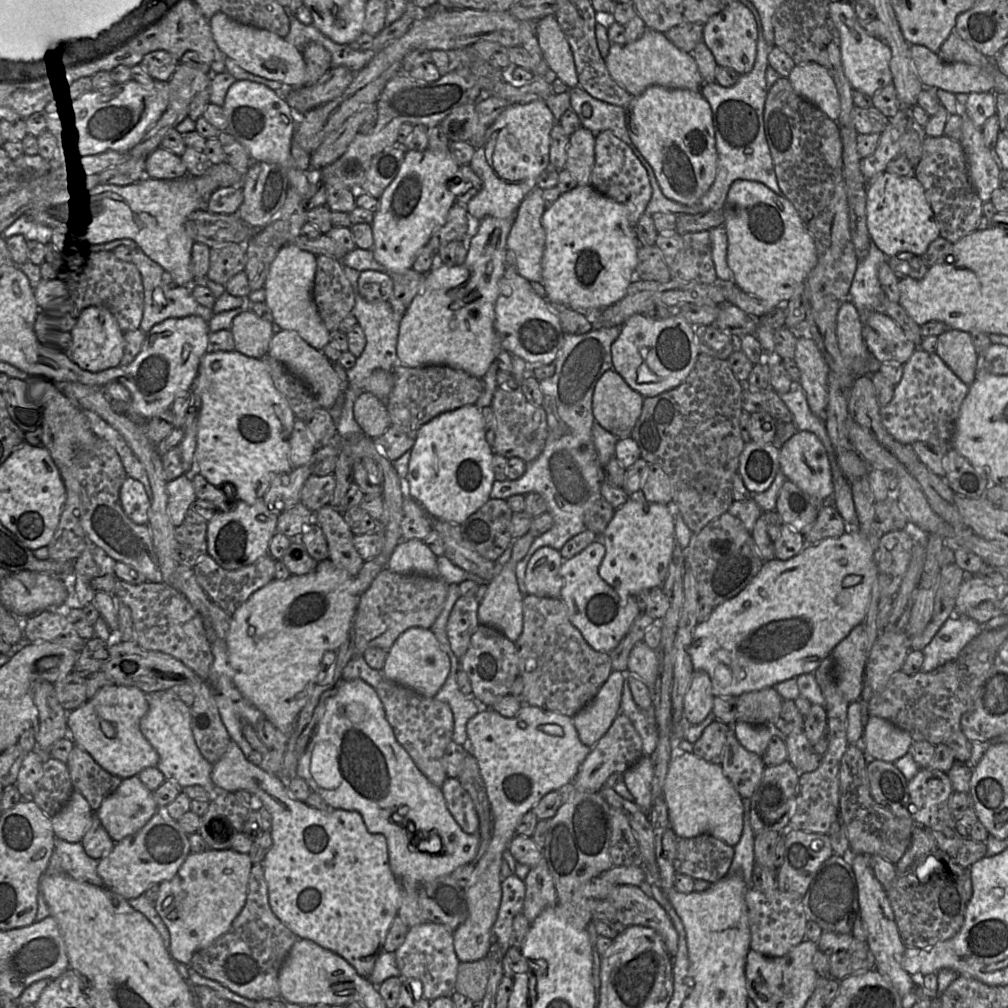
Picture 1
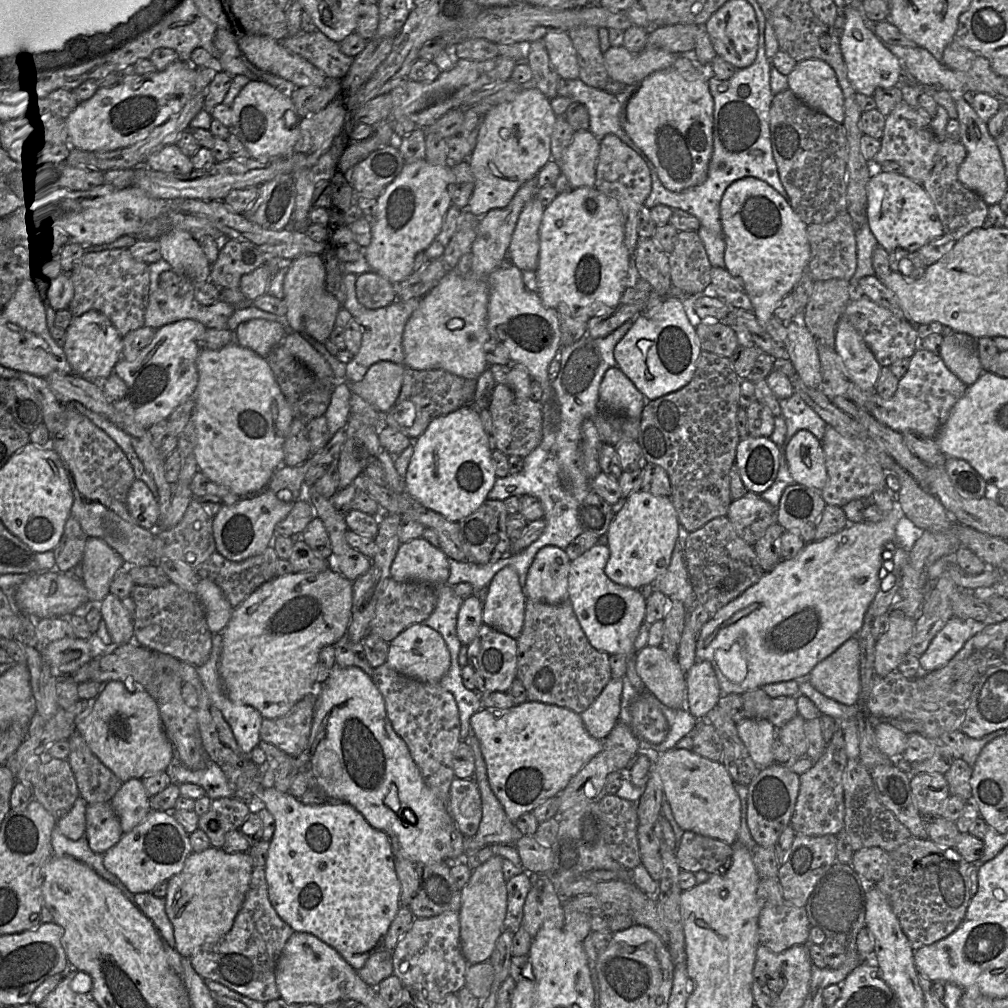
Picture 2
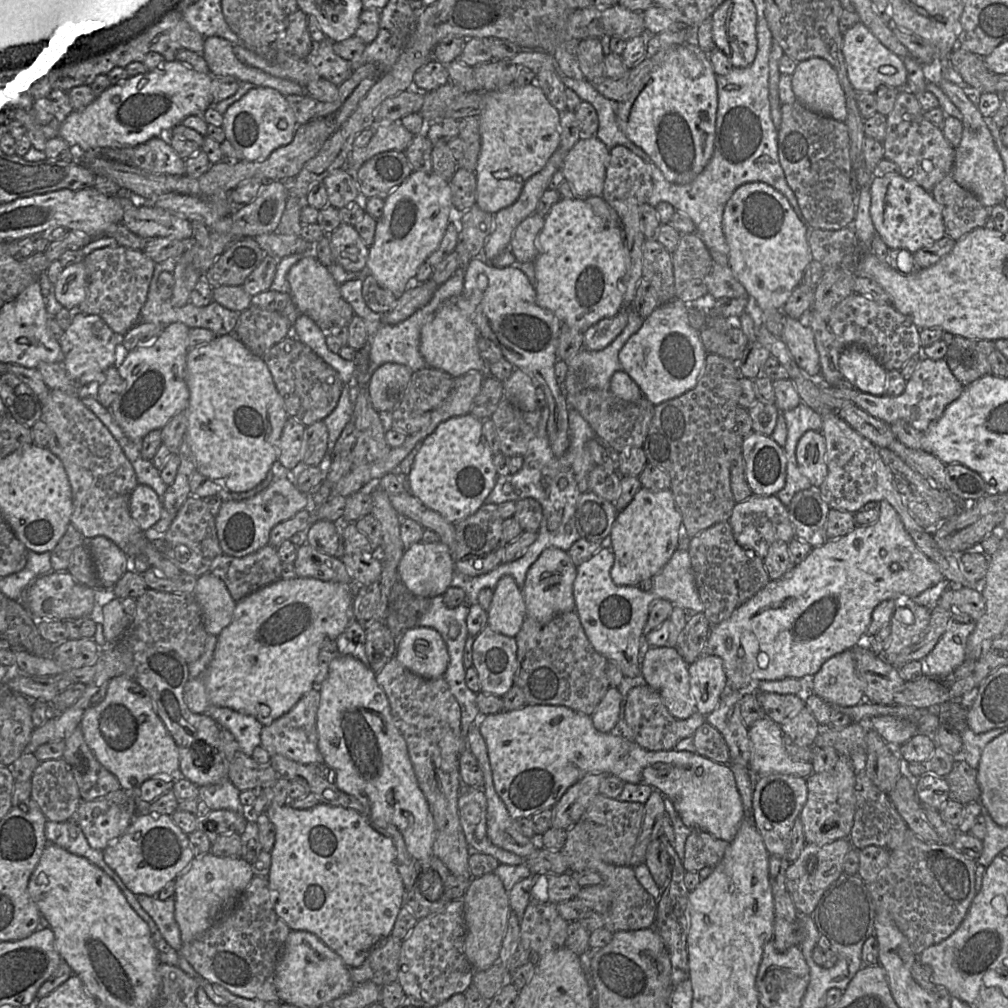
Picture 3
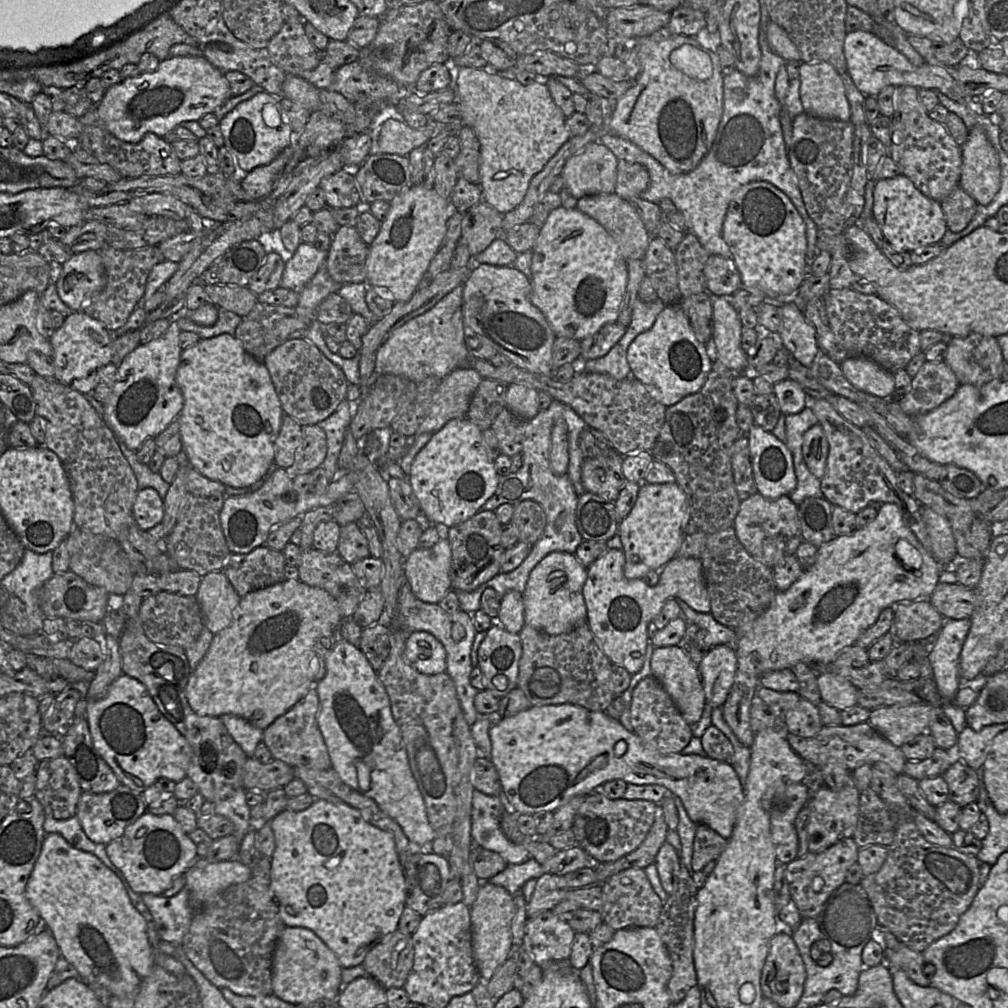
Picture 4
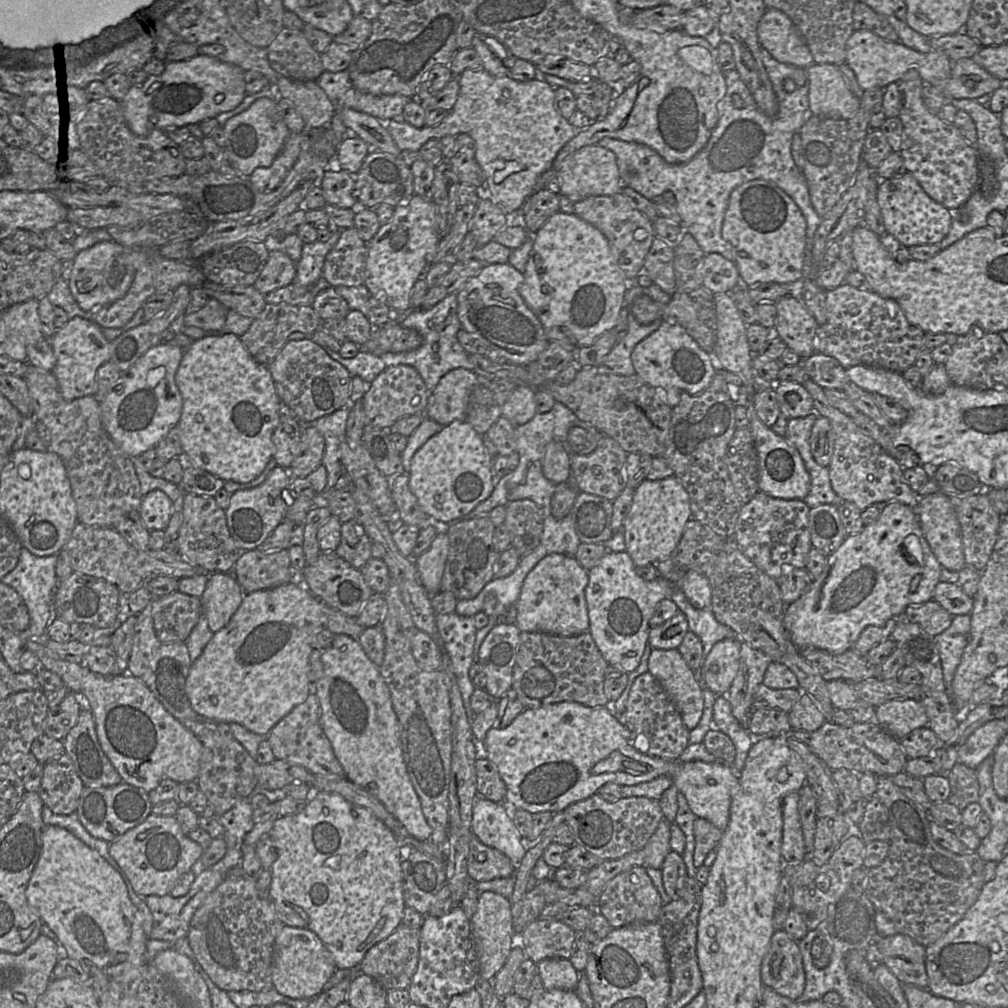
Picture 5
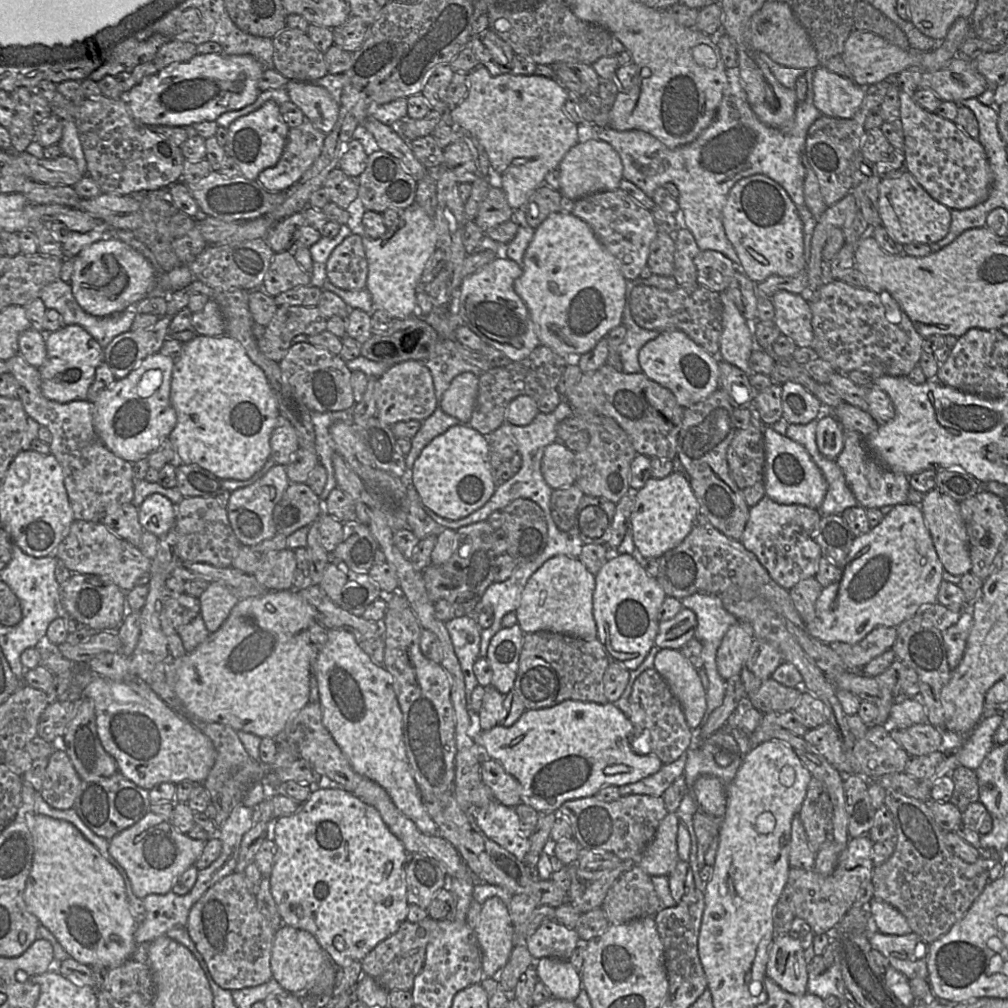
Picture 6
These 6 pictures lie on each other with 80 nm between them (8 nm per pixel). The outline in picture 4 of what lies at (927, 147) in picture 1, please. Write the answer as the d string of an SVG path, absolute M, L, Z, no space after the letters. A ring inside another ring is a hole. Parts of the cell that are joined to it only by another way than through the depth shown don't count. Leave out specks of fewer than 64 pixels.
M961 187L940 202L948 230L959 233L972 221L978 203Z

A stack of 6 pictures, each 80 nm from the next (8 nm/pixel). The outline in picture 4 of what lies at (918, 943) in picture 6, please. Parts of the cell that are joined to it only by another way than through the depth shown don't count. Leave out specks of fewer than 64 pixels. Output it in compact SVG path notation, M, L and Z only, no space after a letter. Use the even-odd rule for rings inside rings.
M903 945L899 949L884 950L884 960L887 967L900 967L916 984L924 987L930 986L930 979L924 972L925 961L921 952Z

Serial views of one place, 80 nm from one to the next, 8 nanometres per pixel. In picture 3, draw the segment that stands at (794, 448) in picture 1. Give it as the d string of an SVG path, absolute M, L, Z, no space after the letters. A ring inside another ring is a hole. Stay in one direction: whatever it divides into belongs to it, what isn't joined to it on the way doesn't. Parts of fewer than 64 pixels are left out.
M808 430L802 435L796 447L796 459L800 472L809 479L813 487L820 487L827 476L826 445L822 432Z

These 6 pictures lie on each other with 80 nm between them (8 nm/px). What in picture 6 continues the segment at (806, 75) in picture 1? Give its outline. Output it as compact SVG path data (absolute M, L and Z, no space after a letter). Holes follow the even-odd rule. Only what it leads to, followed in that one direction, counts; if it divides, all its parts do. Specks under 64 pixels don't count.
M823 66L815 69L812 86L813 103L821 114L827 117L854 117L865 97L865 87Z

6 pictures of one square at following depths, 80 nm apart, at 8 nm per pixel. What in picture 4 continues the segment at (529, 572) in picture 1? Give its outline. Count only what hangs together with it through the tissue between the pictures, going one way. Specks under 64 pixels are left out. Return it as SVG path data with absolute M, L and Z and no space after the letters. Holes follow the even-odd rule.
M551 552L530 572L522 593L525 625L549 635L571 632L587 622L587 609L582 590L587 579L585 568L574 554Z

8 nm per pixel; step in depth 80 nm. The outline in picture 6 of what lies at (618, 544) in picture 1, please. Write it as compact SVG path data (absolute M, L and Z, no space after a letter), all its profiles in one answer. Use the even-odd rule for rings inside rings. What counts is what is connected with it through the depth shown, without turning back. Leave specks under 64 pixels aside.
M673 471L662 479L649 478L633 501L630 530L640 559L660 558L677 547L692 529L699 503L684 473Z

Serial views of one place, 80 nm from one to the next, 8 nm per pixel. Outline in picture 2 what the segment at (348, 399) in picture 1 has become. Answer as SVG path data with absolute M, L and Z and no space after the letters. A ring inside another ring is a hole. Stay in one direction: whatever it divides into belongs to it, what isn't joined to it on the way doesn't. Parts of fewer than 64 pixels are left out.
M342 273L343 283L346 289L346 300L343 307L345 307L352 314L353 319L363 327L362 344L353 360L345 364L330 354L323 342L319 342L308 335L302 335L329 363L337 380L342 381L347 378L347 380L352 383L361 381L369 368L379 361L390 361L400 365L404 364L405 355L402 346L404 329L407 321L417 309L421 300L421 298L412 298L407 301L396 299L385 307L368 309L361 304L357 298L356 281L358 276L359 275L353 273Z

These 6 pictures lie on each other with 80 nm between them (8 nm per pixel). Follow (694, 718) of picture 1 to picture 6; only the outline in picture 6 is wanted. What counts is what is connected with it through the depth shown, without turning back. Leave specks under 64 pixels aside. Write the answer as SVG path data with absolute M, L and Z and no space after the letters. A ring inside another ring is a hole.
M737 621L729 627L716 654L717 670L724 680L740 674L753 639L749 623Z

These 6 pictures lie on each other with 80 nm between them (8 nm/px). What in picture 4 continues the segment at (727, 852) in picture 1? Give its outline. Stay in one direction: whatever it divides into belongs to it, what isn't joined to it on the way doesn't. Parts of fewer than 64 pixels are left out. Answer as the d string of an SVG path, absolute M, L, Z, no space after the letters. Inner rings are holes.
M697 824L693 840L692 870L702 871L710 861L716 861L727 841L707 825Z

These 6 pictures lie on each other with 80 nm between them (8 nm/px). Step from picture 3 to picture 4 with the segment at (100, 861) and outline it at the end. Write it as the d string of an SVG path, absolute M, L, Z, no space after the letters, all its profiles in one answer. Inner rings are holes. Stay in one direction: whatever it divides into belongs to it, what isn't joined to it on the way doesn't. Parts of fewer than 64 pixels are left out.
M45 816L43 829L46 834L58 833L75 848L94 854L121 880L125 879L121 871L110 861L105 850L106 845L92 842L83 831L76 816L66 820L57 820L50 816Z

